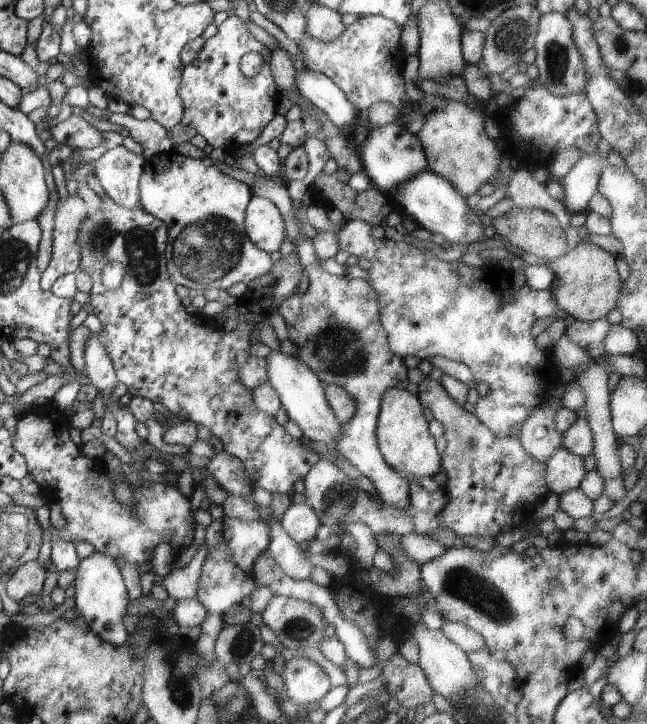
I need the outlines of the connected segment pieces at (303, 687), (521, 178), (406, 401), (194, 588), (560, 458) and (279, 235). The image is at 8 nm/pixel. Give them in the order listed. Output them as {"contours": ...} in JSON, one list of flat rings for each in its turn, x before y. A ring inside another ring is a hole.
{"contours":[[[303,656,286,661,280,676,288,698,296,704,320,700,332,688,328,675,318,663]],[[520,170,518,173,512,173,506,188,506,196,510,195,515,207,531,209,542,209,551,212,560,222,563,228,570,226,571,213,565,208,563,202,558,202,546,194,546,188,540,182,531,184,529,176],[531,186,538,186,532,188]],[[392,387,383,397,378,418,378,443,387,463,401,475,434,477,440,472,440,456,436,442,428,432,428,422,422,414,422,402,406,389]],[[204,542,194,552,188,564,182,568,172,568,171,572,162,578,163,581,160,584,166,588,169,596,176,600,197,596,201,568,209,549,208,545]],[[561,446,555,449,546,462,548,486,554,494,560,496,579,488,587,474,583,460]],[[254,197,246,210,244,230,251,241,268,253,276,252,284,240,284,214,269,198]]]}

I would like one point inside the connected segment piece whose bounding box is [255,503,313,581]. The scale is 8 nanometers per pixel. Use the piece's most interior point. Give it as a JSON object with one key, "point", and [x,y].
{"point":[287,553]}

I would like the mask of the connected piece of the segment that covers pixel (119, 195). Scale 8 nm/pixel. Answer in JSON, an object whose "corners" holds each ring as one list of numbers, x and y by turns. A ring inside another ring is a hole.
{"corners":[[123,145,107,150,98,160,90,162,96,178,100,180,106,196,126,208,141,206,140,177,144,168,145,155,137,155]]}

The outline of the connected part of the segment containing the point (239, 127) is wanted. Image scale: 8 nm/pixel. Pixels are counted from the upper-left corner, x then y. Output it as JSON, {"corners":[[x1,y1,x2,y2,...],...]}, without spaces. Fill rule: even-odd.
{"corners":[[238,16,228,17,220,26,217,27,217,32,214,36,206,39,202,49,198,52,198,56,193,62,186,65,184,67,184,72,182,74,182,85,180,85,180,92,182,93,183,99,183,120,179,125,176,125,174,128,171,128,169,131,169,137,172,141,172,150,174,145,182,144,182,142,188,142,190,138,194,138,194,136,202,136,204,140,206,140,207,144,210,144,212,148,224,148,227,151,231,149,237,148,239,146,246,146,246,144,252,144,252,142,256,142,256,138,260,138,260,134,264,134,264,130,268,130,268,126,272,126,272,122,276,122,276,114,280,114,280,102,284,102,284,89,278,83,274,74,272,74,272,70,269,67,269,62,267,58,269,57,269,50,266,48,260,41,254,39,254,36,246,30,246,26,244,26,244,22,238,18],[248,53,256,53,261,54,264,58,263,67,258,71,258,74,255,74,253,77,244,76,244,73,240,70,240,59]]}

